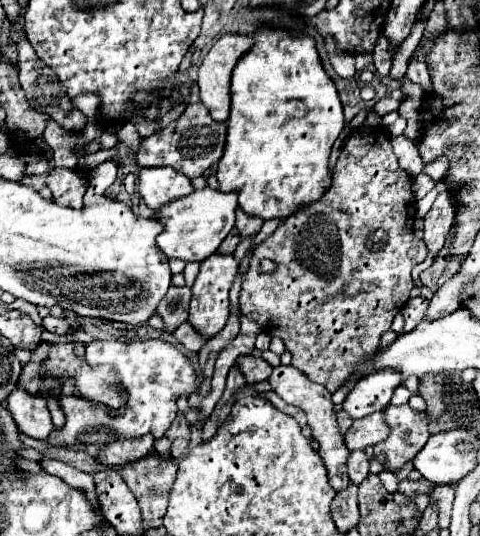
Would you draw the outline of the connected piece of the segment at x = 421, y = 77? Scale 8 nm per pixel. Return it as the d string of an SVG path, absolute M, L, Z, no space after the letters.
M408 62L408 78L416 84L420 84L424 90L430 88L430 74L426 64L422 62Z

